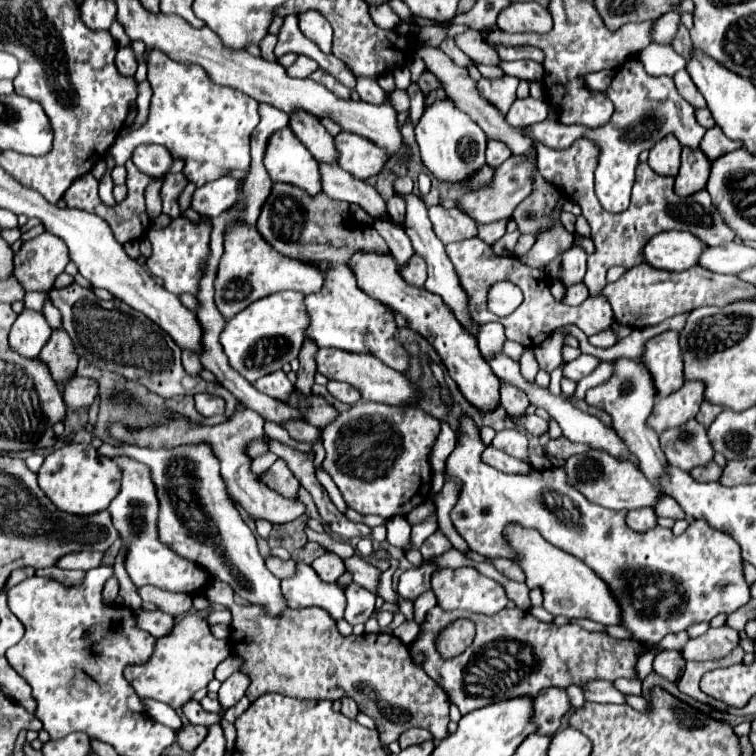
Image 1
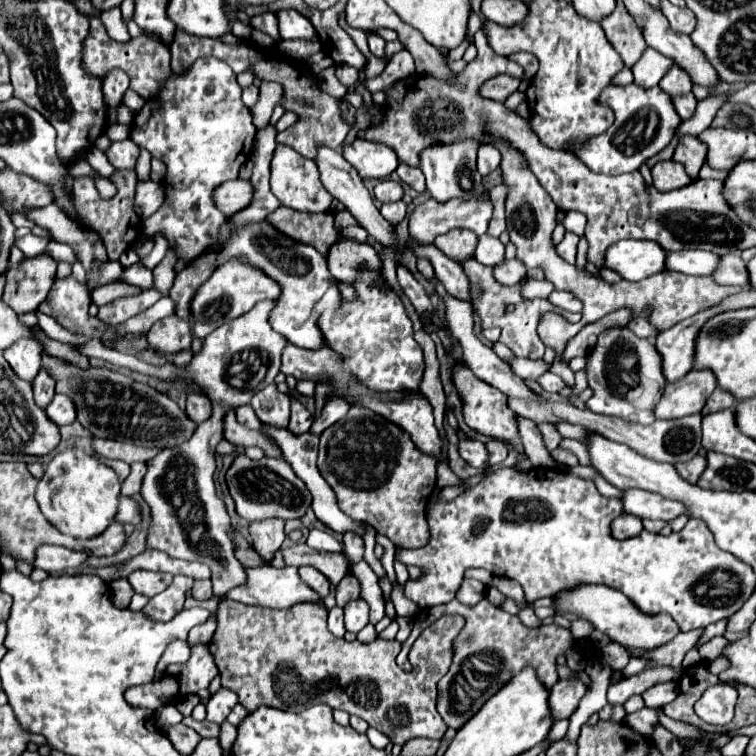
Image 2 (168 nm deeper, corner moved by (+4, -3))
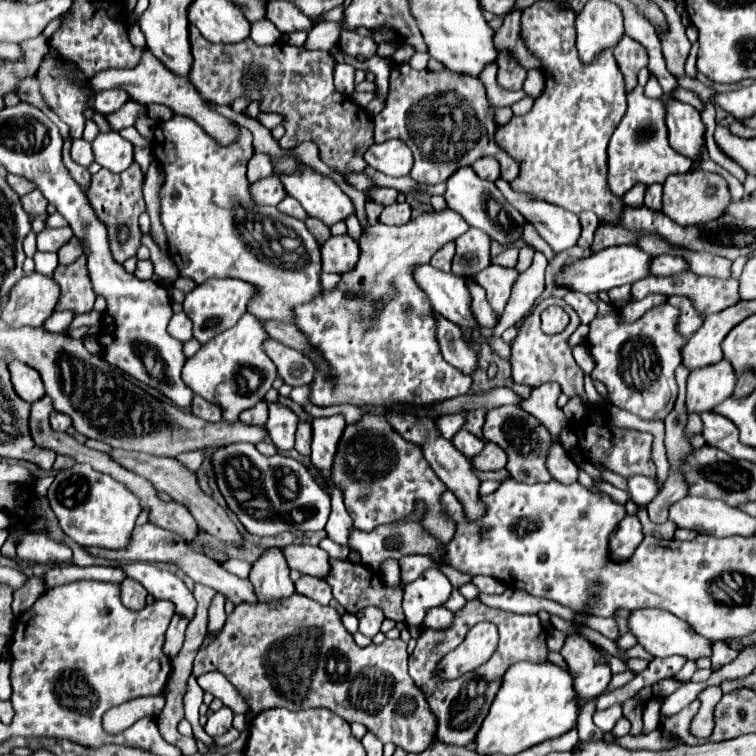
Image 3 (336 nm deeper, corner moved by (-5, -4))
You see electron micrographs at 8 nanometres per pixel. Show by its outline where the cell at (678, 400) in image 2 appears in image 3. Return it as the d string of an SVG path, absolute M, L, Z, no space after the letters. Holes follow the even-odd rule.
M720 360L712 366L692 370L688 376L686 392L686 412L702 414L718 406L732 394L736 384L736 374L726 360Z

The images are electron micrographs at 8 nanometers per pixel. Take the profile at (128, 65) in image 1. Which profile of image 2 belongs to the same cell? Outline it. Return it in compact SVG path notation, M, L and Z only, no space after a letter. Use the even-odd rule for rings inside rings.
M115 69L103 79L103 99L107 99L107 107L117 107L129 87L129 77Z

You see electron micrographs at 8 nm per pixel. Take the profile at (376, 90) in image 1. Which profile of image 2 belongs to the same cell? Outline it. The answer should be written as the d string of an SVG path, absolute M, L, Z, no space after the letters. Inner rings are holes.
M337 65L337 69L335 69L335 75L337 75L337 79L339 79L343 85L347 85L347 87L353 87L353 85L355 85L355 81L357 81L357 75L359 75L359 71L357 71L355 67Z

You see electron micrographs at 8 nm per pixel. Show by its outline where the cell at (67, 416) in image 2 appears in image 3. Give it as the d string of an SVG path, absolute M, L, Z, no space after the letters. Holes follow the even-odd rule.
M54 412L50 416L50 424L52 424L54 430L62 430L64 432L64 430L68 430L72 426L72 420L68 420L68 416L62 414L62 412Z

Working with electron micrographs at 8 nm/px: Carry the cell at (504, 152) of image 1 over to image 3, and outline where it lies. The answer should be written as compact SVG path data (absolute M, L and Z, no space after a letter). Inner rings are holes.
M484 156L484 158L476 160L472 166L476 168L476 174L478 174L480 178L488 178L488 180L492 180L492 182L500 178L500 164L498 164L498 160L494 160L492 156Z

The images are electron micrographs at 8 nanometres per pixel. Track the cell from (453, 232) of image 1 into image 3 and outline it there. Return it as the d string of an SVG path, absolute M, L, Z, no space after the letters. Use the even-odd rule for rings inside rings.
M470 228L454 242L456 254L452 260L452 272L456 276L474 276L490 264L490 238L486 232Z

